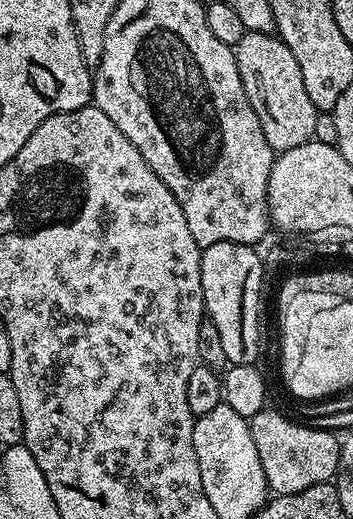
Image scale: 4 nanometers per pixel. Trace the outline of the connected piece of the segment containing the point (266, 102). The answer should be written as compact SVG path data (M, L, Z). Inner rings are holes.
M253 30L247 31L234 49L242 88L246 88L250 108L254 108L258 124L262 124L262 132L266 132L266 144L270 144L274 152L279 152L313 141L318 112L306 93L306 84L302 84L302 68L298 68L294 52L286 48L279 36Z

